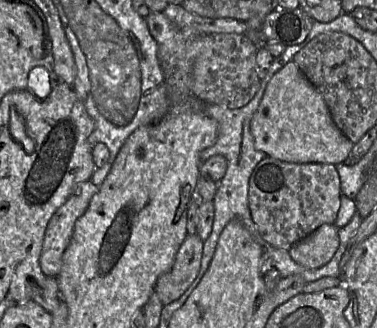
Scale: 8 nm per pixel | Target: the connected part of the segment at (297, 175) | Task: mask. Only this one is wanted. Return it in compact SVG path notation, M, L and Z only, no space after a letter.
M265 157L249 179L248 204L259 237L270 247L289 250L323 224L334 224L341 204L335 165L290 163Z

